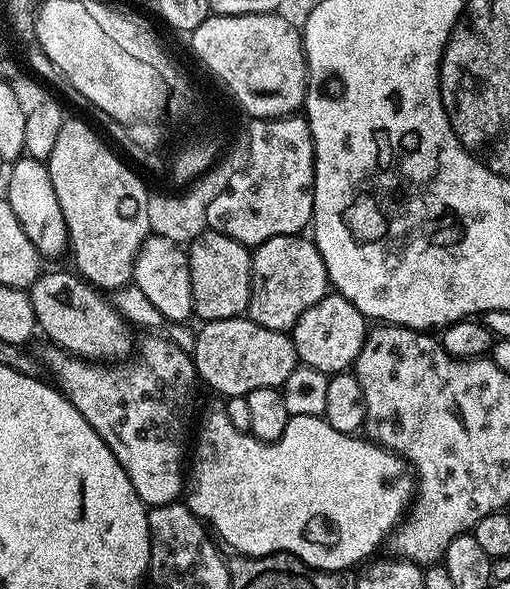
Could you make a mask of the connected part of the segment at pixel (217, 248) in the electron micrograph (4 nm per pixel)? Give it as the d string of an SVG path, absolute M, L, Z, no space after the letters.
M204 231L190 242L186 254L192 314L196 318L199 316L203 323L240 316L246 310L251 294L251 253L248 246L222 231Z

